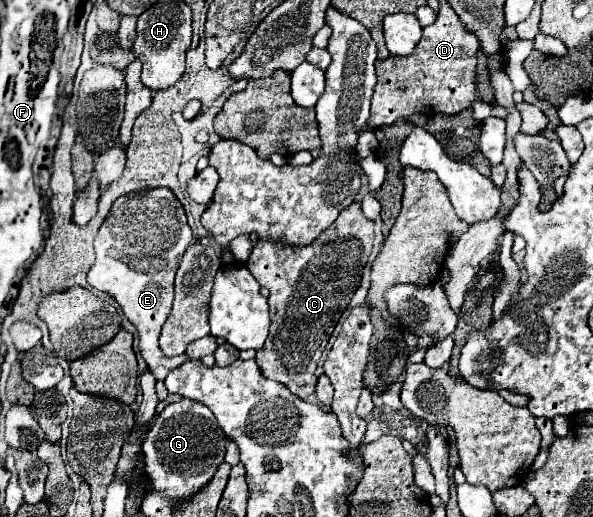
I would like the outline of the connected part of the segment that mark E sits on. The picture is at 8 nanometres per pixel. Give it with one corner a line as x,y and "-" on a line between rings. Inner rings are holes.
166,187
144,189
118,197
94,241
96,261
88,271
88,283
94,289
112,295
128,321
138,329
142,359
158,381
166,379
170,367
178,369
188,360
186,354
172,359
164,357
158,347
158,337
172,307
174,273
190,241
192,231
186,223
184,207

